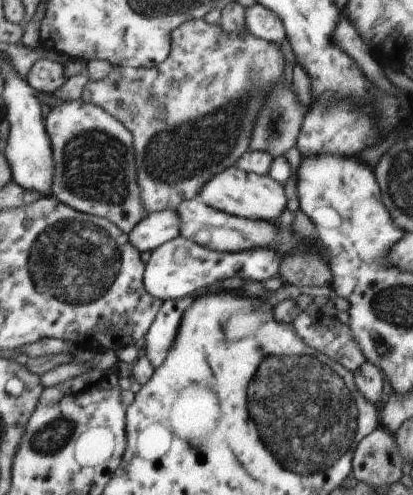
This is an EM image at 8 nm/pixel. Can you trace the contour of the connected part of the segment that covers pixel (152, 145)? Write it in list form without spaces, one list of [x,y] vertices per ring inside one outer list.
[[[204,18],[193,19],[182,22],[171,32],[170,52],[163,62],[158,63],[153,68],[114,66],[103,80],[95,81],[90,79],[84,86],[80,99],[81,102],[91,102],[91,104],[103,108],[107,114],[111,114],[115,120],[119,120],[131,132],[141,204],[143,204],[145,214],[150,215],[151,213],[163,210],[175,209],[181,202],[197,198],[199,191],[208,180],[211,180],[215,175],[218,175],[225,169],[235,166],[239,158],[249,148],[251,132],[253,132],[257,116],[259,116],[259,112],[261,112],[261,108],[265,104],[265,98],[269,96],[269,92],[283,78],[283,66],[285,66],[285,58],[283,58],[281,50],[275,44],[253,36],[249,30],[245,29],[237,32],[237,34],[233,34],[233,32],[225,32],[219,26],[219,23],[208,24]]]

